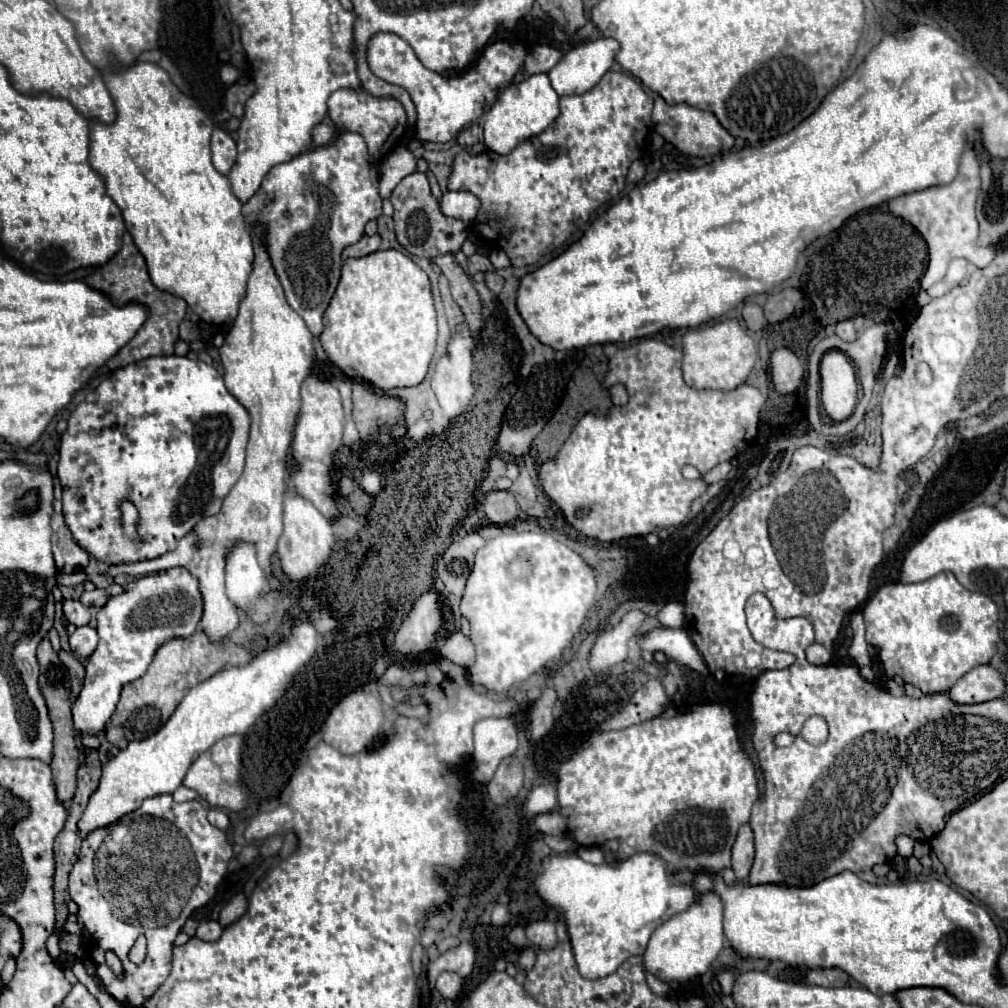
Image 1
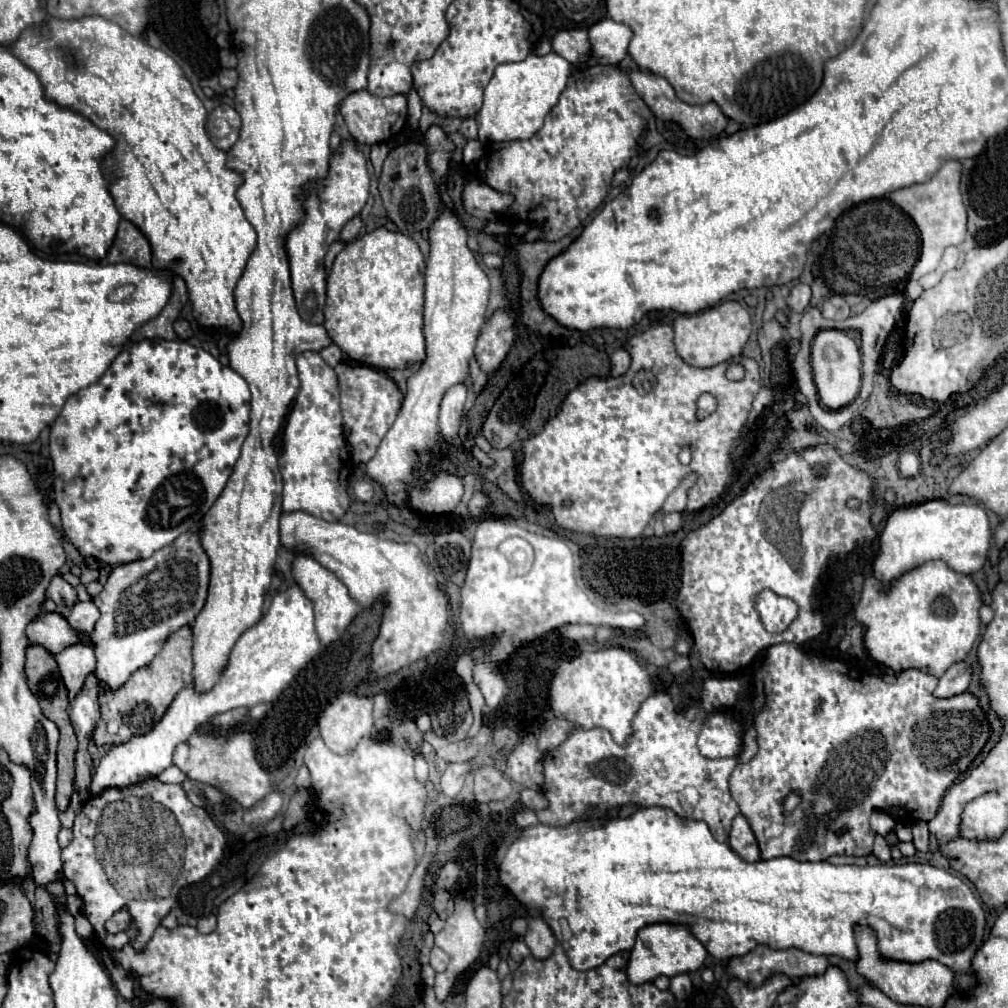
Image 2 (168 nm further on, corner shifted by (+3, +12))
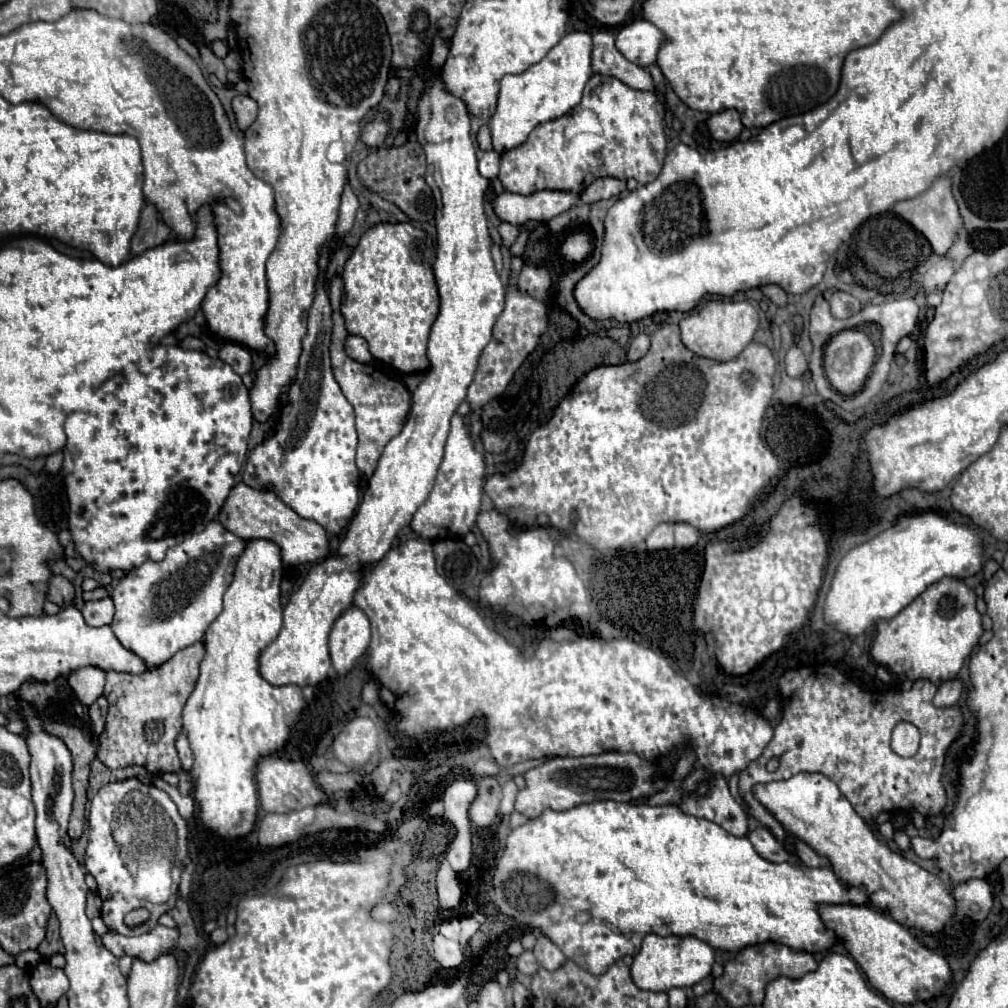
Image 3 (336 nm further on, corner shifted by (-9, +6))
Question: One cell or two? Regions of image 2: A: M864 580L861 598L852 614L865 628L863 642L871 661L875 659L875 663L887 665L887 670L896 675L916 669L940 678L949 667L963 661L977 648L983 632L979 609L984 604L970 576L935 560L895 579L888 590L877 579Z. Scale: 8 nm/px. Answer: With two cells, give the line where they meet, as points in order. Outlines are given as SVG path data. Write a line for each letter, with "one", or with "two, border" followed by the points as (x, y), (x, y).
A: one

